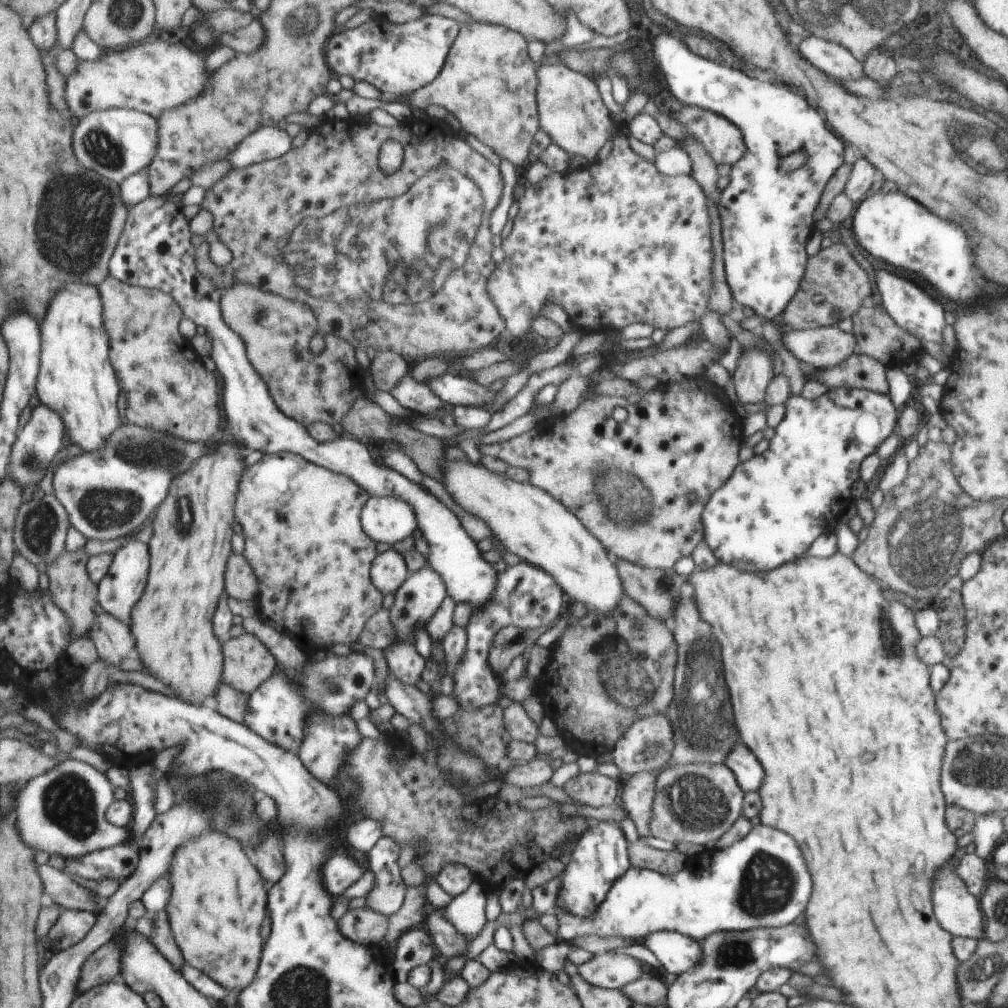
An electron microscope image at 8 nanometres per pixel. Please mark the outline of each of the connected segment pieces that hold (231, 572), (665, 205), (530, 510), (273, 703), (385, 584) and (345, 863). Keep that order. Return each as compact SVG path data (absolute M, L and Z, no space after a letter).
M231 553L226 570L227 596L257 602L260 582L251 564L241 554Z
M614 135L611 140L613 141L613 146L611 146L611 152L609 152L609 156L605 158L605 160L599 162L595 161L594 163L589 163L585 167L581 167L577 170L567 170L565 173L553 172L547 176L547 178L543 179L539 184L535 184L535 186L531 186L526 184L524 186L525 191L523 194L517 198L518 210L515 218L513 219L513 226L511 228L511 233L505 238L505 240L501 241L500 249L503 251L505 258L503 261L498 264L498 269L495 272L492 272L492 276L489 277L488 280L488 294L489 298L492 299L492 302L496 304L496 308L499 311L499 314L503 316L505 319L505 328L508 336L515 336L515 338L519 338L519 336L523 336L530 328L531 328L531 320L536 316L539 316L539 310L541 310L541 306L543 304L557 304L559 308L562 308L564 312L569 316L569 318L573 317L573 314L583 314L583 312L591 312L591 316L587 316L587 318L593 318L595 314L599 316L611 316L609 320L603 320L601 324L615 324L615 322L619 322L619 318L635 318L635 323L643 322L644 324L649 324L653 329L665 330L670 329L674 330L675 328L684 326L689 322L697 321L699 322L704 314L707 312L707 298L709 298L709 288L712 288L712 238L709 238L709 215L708 215L708 204L707 198L704 195L704 192L701 191L699 184L695 179L692 178L691 175L677 175L677 176L665 176L660 174L659 171L656 170L656 166L647 162L647 160L643 160L641 156L637 156L631 148L629 148L628 138L625 136L617 136Z
M443 459L443 488L451 500L460 506L467 514L480 518L489 528L491 538L498 542L501 548L517 555L541 570L549 573L554 581L569 594L571 602L583 602L588 610L606 615L616 608L624 598L620 578L617 578L615 566L609 562L599 540L580 522L567 507L559 500L551 498L547 491L541 490L529 482L515 482L503 473L495 473L485 465L471 464L469 459Z
M352 652L344 657L331 655L322 661L317 661L314 657L309 658L309 662L302 673L302 680L297 685L277 668L276 674L265 681L255 693L251 694L245 724L269 742L297 754L305 736L306 720L313 713L327 713L334 717L347 715L347 710L353 704L353 700L365 698L371 684L373 684L373 662L369 660L368 656L359 652Z
M384 547L381 554L377 554L372 561L371 579L381 594L393 594L407 580L403 559L397 551L393 552L392 548Z
M343 852L332 856L322 873L326 889L336 897L343 894L345 888L349 888L363 874L363 870L352 857Z

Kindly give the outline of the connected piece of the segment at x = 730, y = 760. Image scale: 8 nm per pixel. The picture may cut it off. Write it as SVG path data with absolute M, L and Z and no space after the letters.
M737 743L729 751L725 762L723 763L736 777L736 781L745 792L755 791L761 786L763 770L755 756L743 746Z

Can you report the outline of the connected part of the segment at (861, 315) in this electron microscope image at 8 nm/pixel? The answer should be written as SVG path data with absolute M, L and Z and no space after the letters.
M878 302L874 306L861 306L852 315L851 321L853 322L851 334L856 340L857 352L878 360L886 368L899 369L899 366L907 362L917 364L921 355L925 354L925 348L921 346L919 340L913 338L909 331L901 330Z

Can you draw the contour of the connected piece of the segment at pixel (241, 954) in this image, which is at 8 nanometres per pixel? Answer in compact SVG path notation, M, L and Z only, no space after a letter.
M217 830L185 842L185 846L177 850L169 870L173 894L166 906L173 936L185 962L209 975L228 991L236 988L240 993L253 984L260 970L264 954L261 924L268 913L268 889L263 888L262 874L257 872L258 868L251 864L249 857L237 838Z

